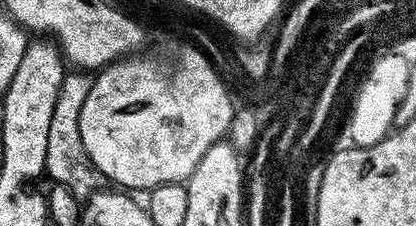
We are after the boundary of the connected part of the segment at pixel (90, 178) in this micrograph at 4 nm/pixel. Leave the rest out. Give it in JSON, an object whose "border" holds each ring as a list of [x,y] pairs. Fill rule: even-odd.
{"border":[[[69,71],[63,78],[60,96],[57,98],[56,109],[52,112],[51,127],[48,130],[48,149],[45,156],[46,174],[55,185],[61,185],[76,197],[80,202],[91,198],[101,191],[104,186],[102,173],[87,154],[84,140],[81,139],[79,114],[84,106],[84,100],[91,90],[93,79],[83,71]]]}

